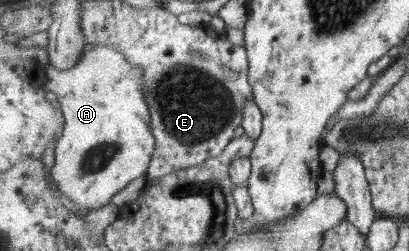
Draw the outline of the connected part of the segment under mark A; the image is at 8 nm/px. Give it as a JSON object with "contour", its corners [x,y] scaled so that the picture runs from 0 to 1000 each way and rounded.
{"contour":[[[244,175],[222,199],[210,191],[200,227],[191,239],[191,251],[171,275],[142,275],[127,251],[117,251],[112,271],[112,351],[120,355],[122,367],[132,367],[147,394],[147,414],[152,418],[149,434],[156,450],[156,482],[161,482],[156,534],[152,534],[152,550],[147,550],[134,578],[134,641],[122,697],[144,737],[144,749],[188,809],[191,825],[213,825],[220,837],[244,833],[244,825],[264,817],[269,793],[274,793],[279,777],[289,777],[298,753],[308,753],[328,713],[359,701],[367,645],[372,645],[379,594],[384,594],[381,546],[377,546],[377,530],[372,530],[372,458],[367,458],[367,426],[362,426],[362,402],[357,402],[357,378],[352,378],[355,347],[350,339],[355,339],[355,275],[347,263],[318,251],[306,211],[298,211],[279,183],[252,183]]]}

